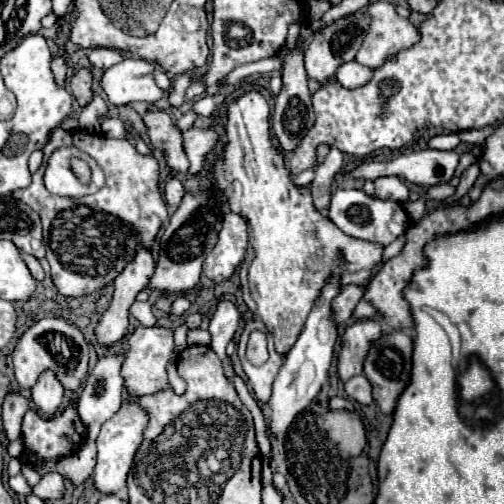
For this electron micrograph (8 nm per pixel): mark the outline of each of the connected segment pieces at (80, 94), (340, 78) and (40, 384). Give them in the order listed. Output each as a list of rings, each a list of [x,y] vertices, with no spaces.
[[[85,68],[75,72],[75,76],[71,78],[71,90],[73,90],[73,96],[77,98],[77,102],[81,106],[87,106],[93,98],[93,88],[91,88],[91,76],[85,74]]]
[[[351,60],[351,62],[339,66],[335,78],[345,88],[359,88],[359,86],[367,84],[367,80],[371,80],[371,68],[359,64],[357,60]]]
[[[45,370],[39,380],[35,382],[35,386],[31,388],[31,398],[37,404],[37,410],[41,414],[53,416],[63,402],[63,384],[59,382],[57,374],[53,370]]]

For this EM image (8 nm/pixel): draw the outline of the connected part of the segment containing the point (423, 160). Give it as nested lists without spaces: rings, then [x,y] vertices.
[[[461,142],[455,150],[421,150],[421,152],[411,152],[411,154],[401,154],[395,160],[365,160],[361,164],[357,164],[349,174],[345,174],[345,178],[365,178],[365,180],[375,180],[379,176],[399,176],[403,180],[409,180],[413,184],[419,186],[435,186],[435,184],[443,184],[449,182],[459,158],[463,152],[473,152],[475,156],[481,156],[485,150],[485,144],[477,144],[477,146],[469,146],[465,142]]]

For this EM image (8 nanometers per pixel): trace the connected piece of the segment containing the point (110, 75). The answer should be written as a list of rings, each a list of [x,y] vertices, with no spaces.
[[[125,58],[119,64],[107,68],[101,76],[101,90],[115,106],[145,100],[155,102],[163,96],[163,90],[155,84],[151,72],[153,64],[141,58]]]

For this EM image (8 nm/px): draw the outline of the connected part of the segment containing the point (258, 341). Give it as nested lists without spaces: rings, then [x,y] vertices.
[[[253,330],[251,336],[249,336],[249,342],[247,342],[247,350],[245,350],[245,356],[251,364],[259,366],[259,364],[265,364],[267,362],[267,338],[261,330]]]

